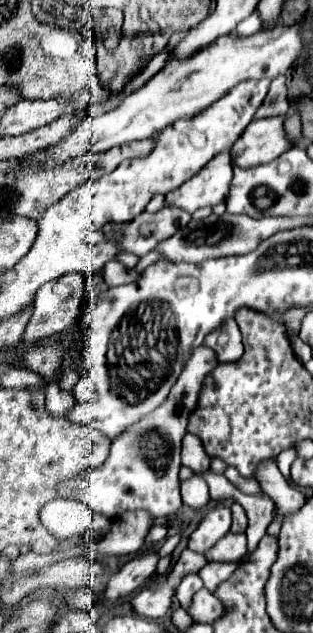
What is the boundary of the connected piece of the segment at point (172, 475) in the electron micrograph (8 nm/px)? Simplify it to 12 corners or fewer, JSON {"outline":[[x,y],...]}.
{"outline":[[193,351],[165,403],[57,485],[117,521],[181,509],[181,441],[217,359]]}

